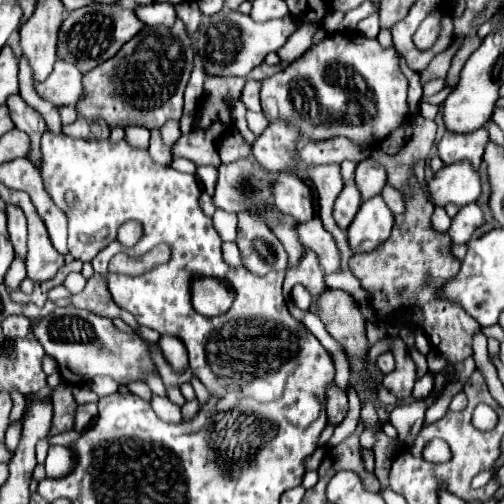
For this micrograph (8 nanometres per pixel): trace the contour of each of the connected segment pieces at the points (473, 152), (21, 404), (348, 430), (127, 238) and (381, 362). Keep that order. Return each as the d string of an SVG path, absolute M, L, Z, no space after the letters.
M484 128L470 132L470 134L446 132L438 144L438 156L442 158L444 164L454 164L458 160L468 158L478 168L482 162L486 144L488 144L488 132Z
M12 394L12 400L14 400L14 406L12 406L12 412L10 412L10 424L18 422L24 414L24 408L26 408L26 398L22 394Z
M351 384L348 385L346 393L349 401L349 410L342 423L334 429L333 436L328 442L331 443L328 444L329 447L334 447L345 440L348 436L354 433L358 426L358 420L360 418L360 411L362 408L361 401Z
M126 222L118 230L118 242L122 242L124 246L134 246L138 242L140 234L142 234L142 228L138 222Z
M384 352L384 354L380 354L378 360L376 360L376 366L380 368L382 374L392 372L392 368L394 368L394 356L392 356L392 352Z

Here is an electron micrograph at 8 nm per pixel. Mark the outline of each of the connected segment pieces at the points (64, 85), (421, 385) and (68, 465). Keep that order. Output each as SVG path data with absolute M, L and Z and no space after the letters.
M58 60L54 64L54 70L48 76L48 80L44 80L44 84L40 84L40 88L36 92L44 100L50 100L54 106L78 104L78 100L82 100L82 96L84 96L82 78L84 78L84 74L76 66L72 66L64 60Z
M426 374L426 376L422 376L422 378L414 384L412 398L414 398L414 400L422 400L422 398L426 398L426 396L432 392L432 388L434 388L434 376Z
M50 446L48 458L45 460L45 471L48 478L66 476L72 470L72 450L66 446Z

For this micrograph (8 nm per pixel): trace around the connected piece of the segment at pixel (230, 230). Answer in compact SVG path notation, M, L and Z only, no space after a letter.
M216 210L214 214L214 228L220 232L222 242L236 242L236 216L228 216L224 210Z

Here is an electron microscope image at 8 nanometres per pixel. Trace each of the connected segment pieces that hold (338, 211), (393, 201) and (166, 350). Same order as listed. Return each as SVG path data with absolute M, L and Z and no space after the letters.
M346 184L344 190L340 192L340 196L336 198L336 204L334 204L334 218L336 218L340 228L346 230L352 224L360 204L362 204L362 198L360 198L356 184Z
M386 184L386 186L384 186L382 196L384 196L386 204L392 208L392 212L394 212L394 214L402 214L402 212L406 210L406 206L404 206L404 196L402 196L396 188L392 188L390 184Z
M160 336L158 346L162 348L162 354L166 356L168 364L170 364L176 372L182 372L184 368L188 368L186 348L184 348L184 344L182 344L180 338L176 338L176 336Z

